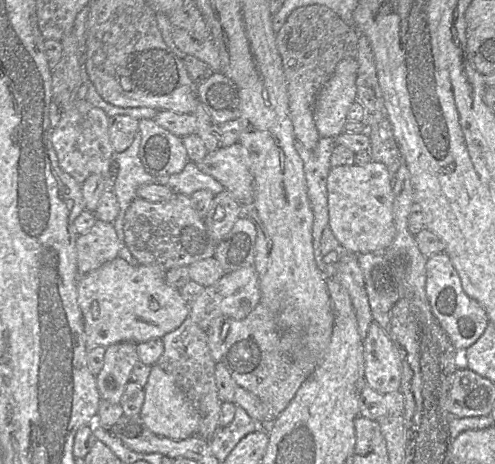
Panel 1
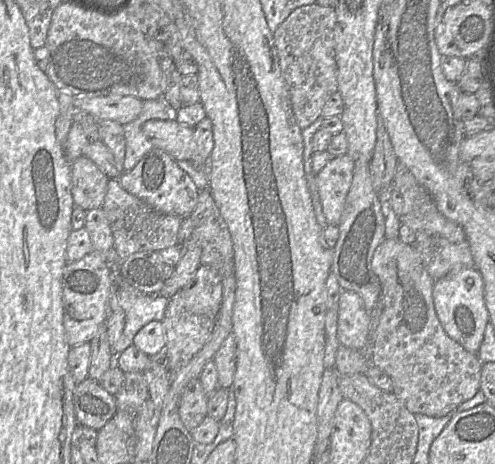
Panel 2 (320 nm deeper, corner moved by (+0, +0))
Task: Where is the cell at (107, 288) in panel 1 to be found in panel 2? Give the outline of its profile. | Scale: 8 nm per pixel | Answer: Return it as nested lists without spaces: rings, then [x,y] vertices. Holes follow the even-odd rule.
[[[91,251],[80,260],[68,262],[62,277],[63,326],[70,347],[93,339],[106,320],[111,291],[111,268],[98,252]]]

